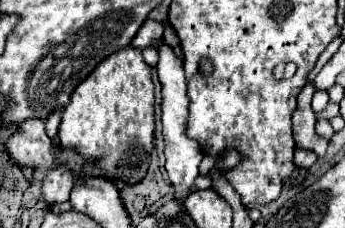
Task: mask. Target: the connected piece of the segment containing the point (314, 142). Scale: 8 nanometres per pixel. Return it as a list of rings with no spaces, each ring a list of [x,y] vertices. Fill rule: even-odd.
[[[308,83],[300,91],[298,107],[296,107],[296,113],[292,115],[293,137],[296,148],[308,149],[308,151],[314,151],[318,157],[324,157],[326,149],[328,149],[328,141],[322,139],[322,137],[318,137],[316,131],[314,131],[316,115],[314,115],[312,107],[310,107],[312,95],[314,95],[314,85]]]

